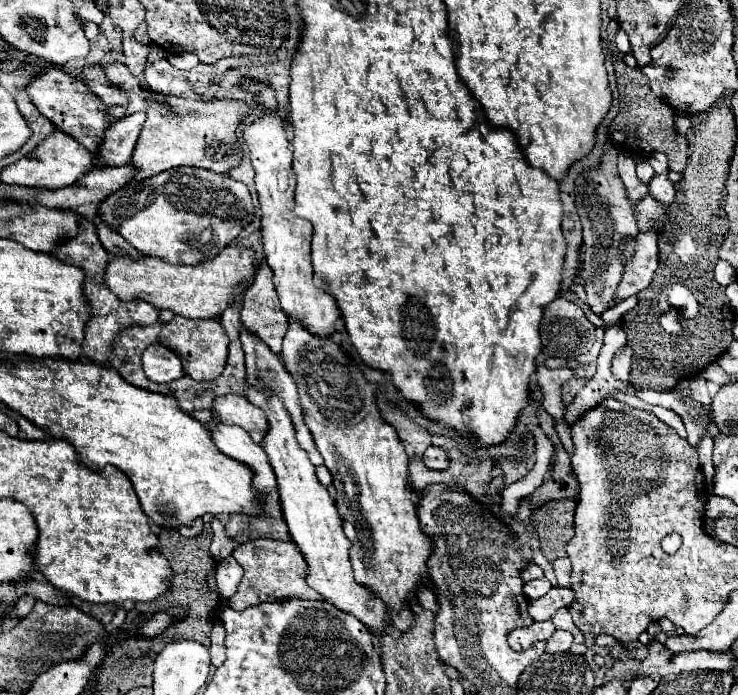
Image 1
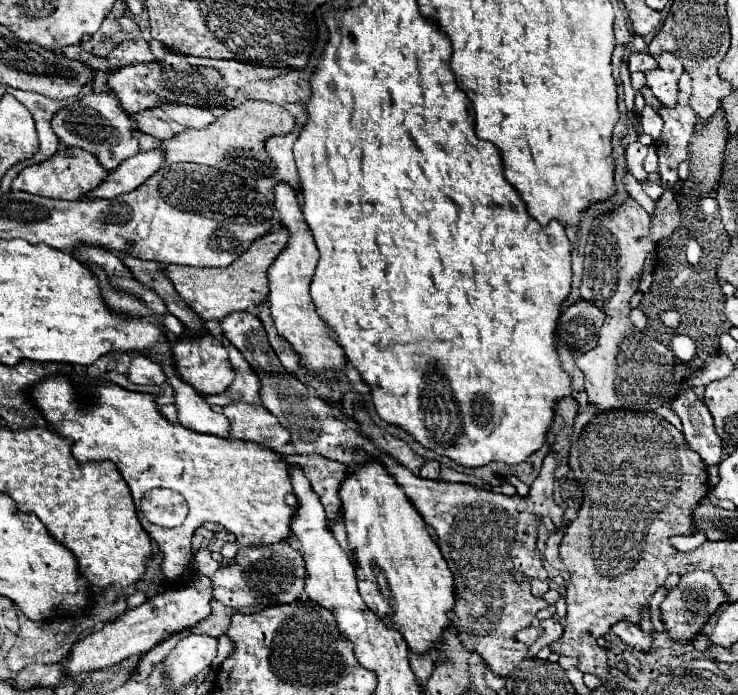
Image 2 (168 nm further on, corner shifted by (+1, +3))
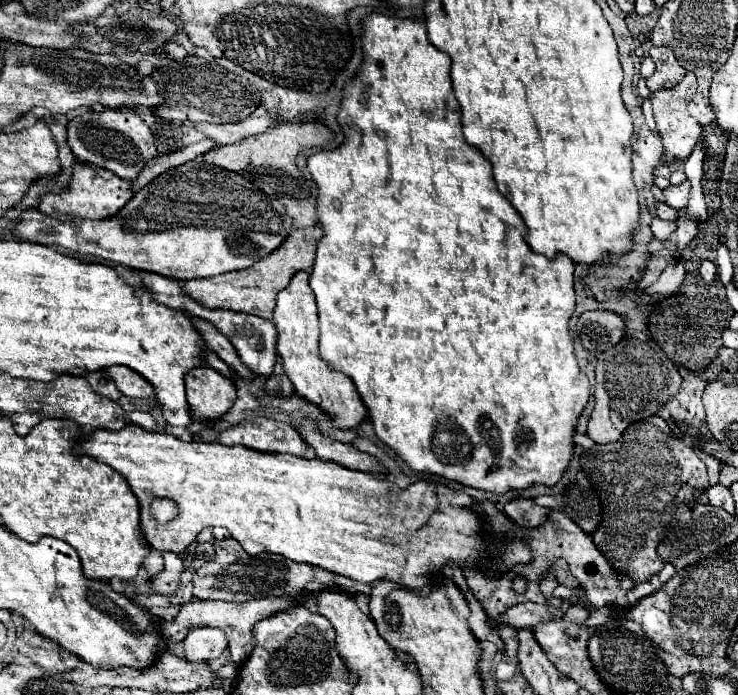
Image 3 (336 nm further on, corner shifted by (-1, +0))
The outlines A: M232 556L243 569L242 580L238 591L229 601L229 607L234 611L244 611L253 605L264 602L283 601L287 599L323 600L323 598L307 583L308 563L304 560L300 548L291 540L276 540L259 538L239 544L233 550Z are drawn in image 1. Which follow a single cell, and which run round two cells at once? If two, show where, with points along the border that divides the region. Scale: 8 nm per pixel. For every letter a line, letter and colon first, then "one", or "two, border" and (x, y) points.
A: one

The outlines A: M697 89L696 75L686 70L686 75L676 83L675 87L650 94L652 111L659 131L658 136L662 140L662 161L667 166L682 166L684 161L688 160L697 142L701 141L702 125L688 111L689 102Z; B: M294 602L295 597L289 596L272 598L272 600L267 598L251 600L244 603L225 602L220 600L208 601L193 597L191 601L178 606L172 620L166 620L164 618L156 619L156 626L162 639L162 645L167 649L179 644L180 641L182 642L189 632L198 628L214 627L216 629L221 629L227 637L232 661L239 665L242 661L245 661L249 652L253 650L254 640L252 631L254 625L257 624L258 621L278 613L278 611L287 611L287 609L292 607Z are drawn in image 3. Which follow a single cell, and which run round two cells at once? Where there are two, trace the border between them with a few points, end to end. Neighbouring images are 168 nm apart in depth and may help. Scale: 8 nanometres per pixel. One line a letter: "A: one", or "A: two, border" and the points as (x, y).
A: one
B: one

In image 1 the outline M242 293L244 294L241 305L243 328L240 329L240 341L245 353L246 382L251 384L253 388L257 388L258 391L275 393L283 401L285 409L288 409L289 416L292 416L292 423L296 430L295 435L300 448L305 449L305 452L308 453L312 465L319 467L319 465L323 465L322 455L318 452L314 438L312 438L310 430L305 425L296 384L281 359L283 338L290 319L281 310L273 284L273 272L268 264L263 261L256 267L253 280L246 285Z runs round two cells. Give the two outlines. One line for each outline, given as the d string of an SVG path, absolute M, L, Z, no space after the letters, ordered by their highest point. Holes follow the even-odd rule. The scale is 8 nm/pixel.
M263 261L256 267L253 280L246 285L242 293L244 294L241 305L241 323L243 328L257 335L264 344L268 345L272 352L281 356L283 338L290 319L281 310L273 284L273 272L268 264Z
M246 328L240 329L240 341L242 344L242 350L245 353L245 367L247 371L247 380L248 384L251 384L253 388L257 388L258 391L269 391L276 394L281 401L283 401L285 409L288 409L289 416L292 416L292 423L294 429L296 430L296 439L300 445L300 448L305 449L305 452L308 453L308 457L312 465L319 467L323 465L323 458L318 452L318 448L314 443L314 438L310 433L307 425L303 418L303 409L301 409L298 391L296 388L295 382L292 380L292 376L288 373L281 356L271 351L268 345L254 335L250 333Z

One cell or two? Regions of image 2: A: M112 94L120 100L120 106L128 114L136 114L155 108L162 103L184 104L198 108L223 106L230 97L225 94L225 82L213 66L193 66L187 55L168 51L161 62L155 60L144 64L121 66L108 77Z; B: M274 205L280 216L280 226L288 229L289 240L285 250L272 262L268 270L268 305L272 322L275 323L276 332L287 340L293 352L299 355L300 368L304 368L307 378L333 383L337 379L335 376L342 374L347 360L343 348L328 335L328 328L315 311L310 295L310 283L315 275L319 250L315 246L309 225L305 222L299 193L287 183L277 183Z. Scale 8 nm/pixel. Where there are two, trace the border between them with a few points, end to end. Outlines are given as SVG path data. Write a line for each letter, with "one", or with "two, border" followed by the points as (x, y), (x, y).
A: one
B: one

